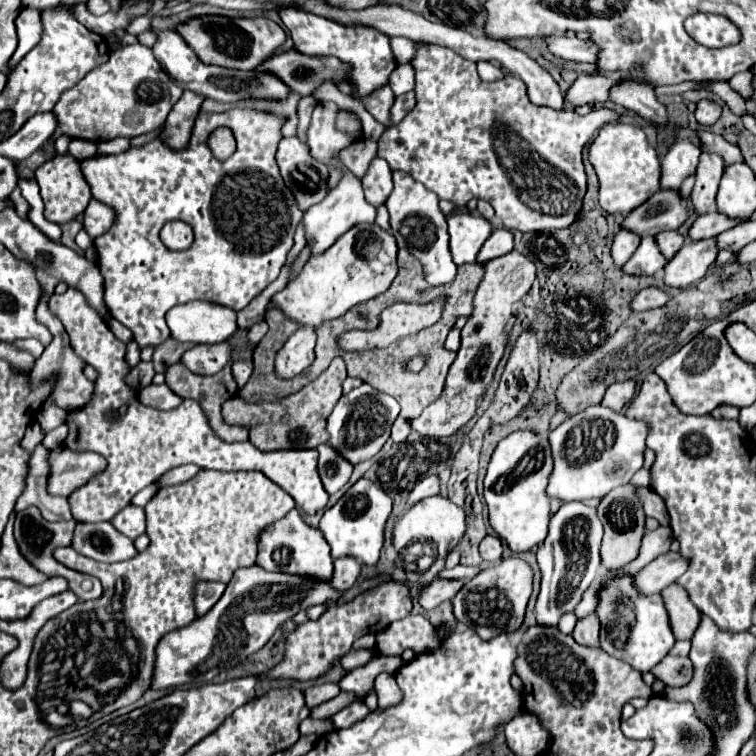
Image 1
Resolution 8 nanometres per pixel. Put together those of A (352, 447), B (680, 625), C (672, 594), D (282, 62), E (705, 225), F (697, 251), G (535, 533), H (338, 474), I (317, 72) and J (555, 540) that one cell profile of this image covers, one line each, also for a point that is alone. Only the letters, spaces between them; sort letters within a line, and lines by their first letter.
A
B C
D I
E
F
G
H
J

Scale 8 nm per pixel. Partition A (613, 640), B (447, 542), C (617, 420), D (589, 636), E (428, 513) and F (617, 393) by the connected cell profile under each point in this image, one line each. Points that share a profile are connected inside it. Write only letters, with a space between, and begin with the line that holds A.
A
B E
C
D
F

